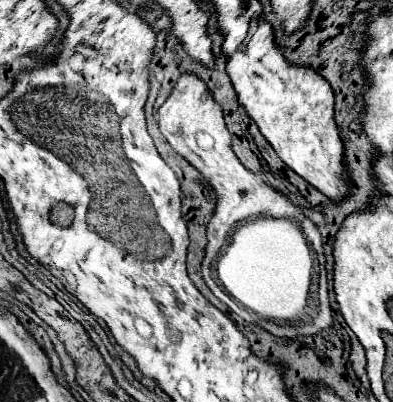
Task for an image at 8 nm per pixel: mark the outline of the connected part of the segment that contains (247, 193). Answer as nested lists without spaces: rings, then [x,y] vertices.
[[[185,72],[181,74],[181,78],[177,80],[177,84],[173,86],[171,96],[165,100],[165,104],[157,110],[157,120],[159,120],[159,130],[161,134],[167,138],[167,142],[173,146],[173,150],[177,154],[181,154],[183,158],[187,158],[207,180],[209,184],[215,188],[217,192],[217,208],[213,218],[207,224],[207,248],[205,248],[205,258],[203,258],[203,280],[209,286],[209,290],[221,300],[225,302],[237,316],[249,316],[249,310],[243,308],[241,304],[237,304],[213,278],[211,278],[211,262],[217,256],[217,252],[221,250],[221,246],[225,246],[227,242],[227,234],[229,230],[233,230],[233,226],[239,220],[247,220],[253,216],[271,216],[271,218],[287,218],[293,222],[301,224],[301,232],[305,234],[307,242],[311,244],[311,248],[317,252],[317,260],[325,262],[323,256],[323,246],[321,246],[321,234],[317,230],[317,226],[307,220],[307,216],[293,206],[283,194],[279,194],[277,190],[269,188],[261,176],[251,174],[249,170],[245,170],[241,166],[241,162],[237,160],[237,156],[231,150],[231,134],[225,126],[223,120],[223,108],[221,104],[213,98],[211,90],[207,88],[207,84],[191,74]]]

